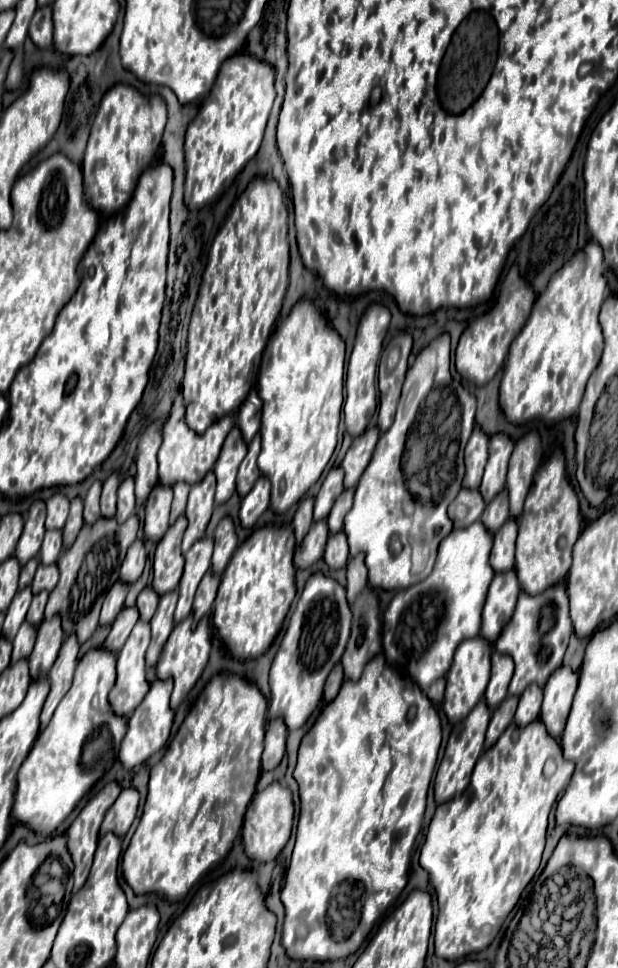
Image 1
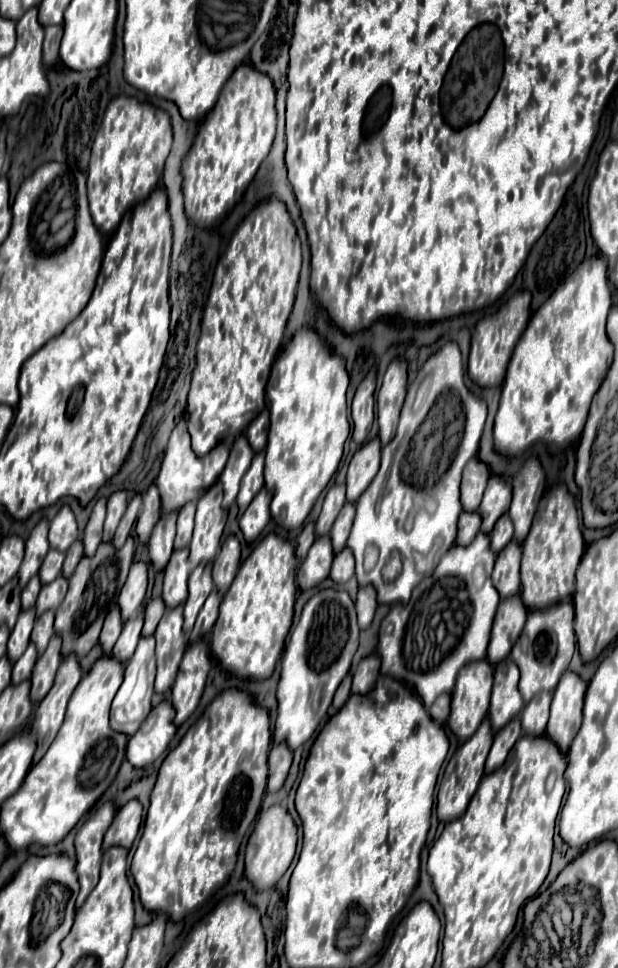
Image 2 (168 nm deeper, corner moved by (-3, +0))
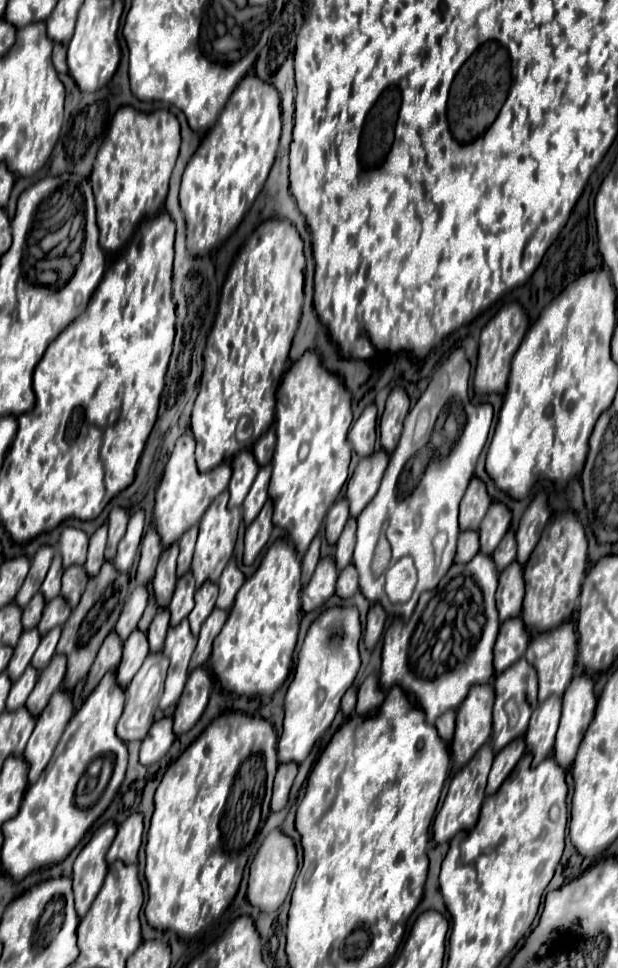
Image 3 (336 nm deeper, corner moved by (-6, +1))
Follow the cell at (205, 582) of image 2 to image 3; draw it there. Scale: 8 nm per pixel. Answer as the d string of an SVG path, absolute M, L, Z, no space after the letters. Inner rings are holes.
M205 580L203 586L195 592L195 608L189 614L189 624L191 624L193 636L199 634L199 628L203 624L203 620L215 608L215 600L217 600L217 584L213 584L211 580Z

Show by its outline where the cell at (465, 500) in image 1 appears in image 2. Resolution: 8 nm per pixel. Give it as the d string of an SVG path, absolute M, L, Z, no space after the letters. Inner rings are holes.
M460 513L458 519L458 537L456 537L456 545L470 545L476 537L476 533L480 531L480 523L482 517L478 513Z

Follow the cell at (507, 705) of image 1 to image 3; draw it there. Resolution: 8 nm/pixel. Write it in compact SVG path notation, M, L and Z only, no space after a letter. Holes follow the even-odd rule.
M523 736L515 738L511 744L507 744L507 748L503 748L503 750L499 750L495 754L493 768L491 768L489 780L487 780L487 794L497 792L501 782L509 776L509 772L515 768L515 764L519 762L519 758L523 754L525 754L525 740L523 740Z

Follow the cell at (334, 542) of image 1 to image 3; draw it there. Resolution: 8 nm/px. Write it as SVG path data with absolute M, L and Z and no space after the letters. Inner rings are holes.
M353 564L345 566L341 572L339 572L339 578L337 578L337 594L341 598L351 598L355 592L359 590L359 584L357 584L357 570Z

